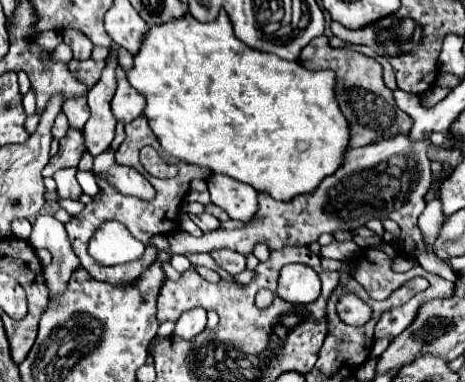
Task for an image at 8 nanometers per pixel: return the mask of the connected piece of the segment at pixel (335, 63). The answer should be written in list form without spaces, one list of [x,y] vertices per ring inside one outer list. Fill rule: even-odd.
[[[325,36],[315,38],[311,44],[307,44],[301,52],[299,60],[307,60],[307,68],[319,68],[319,70],[335,70],[339,82],[337,82],[337,100],[339,106],[349,120],[351,128],[351,142],[349,148],[367,146],[373,142],[379,142],[381,138],[387,140],[391,136],[407,134],[413,126],[413,120],[397,108],[393,100],[393,92],[383,84],[381,76],[381,64],[365,54],[359,54],[351,48],[331,48],[327,44]]]

